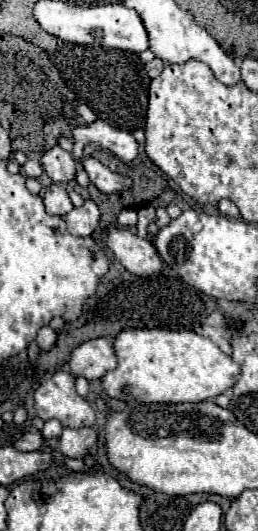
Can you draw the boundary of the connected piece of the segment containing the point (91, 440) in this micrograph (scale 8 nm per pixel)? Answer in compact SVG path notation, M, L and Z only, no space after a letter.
M64 428L60 440L60 452L70 458L88 458L96 446L96 430L94 428Z

